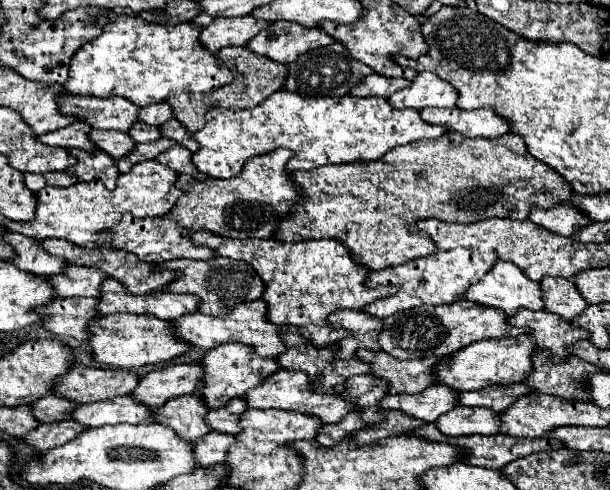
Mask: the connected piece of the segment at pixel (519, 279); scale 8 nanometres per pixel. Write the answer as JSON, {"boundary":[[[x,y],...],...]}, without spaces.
{"boundary":[[[498,261],[484,279],[462,295],[462,299],[500,309],[506,315],[516,313],[516,309],[540,311],[544,307],[544,301],[540,301],[540,285],[528,281],[516,265],[506,261]]]}

